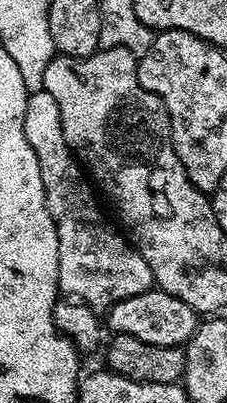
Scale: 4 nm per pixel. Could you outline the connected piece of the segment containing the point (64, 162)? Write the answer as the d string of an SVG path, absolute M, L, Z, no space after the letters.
M34 90L29 94L23 132L27 136L27 144L31 144L35 151L35 160L39 160L45 207L55 224L59 240L58 291L66 299L84 303L97 312L105 312L116 302L127 300L127 296L139 296L139 292L154 289L153 273L151 268L147 268L147 260L143 260L141 253L116 225L113 227L105 219L82 163L63 136L59 104L55 104L55 96L51 96L51 92Z

